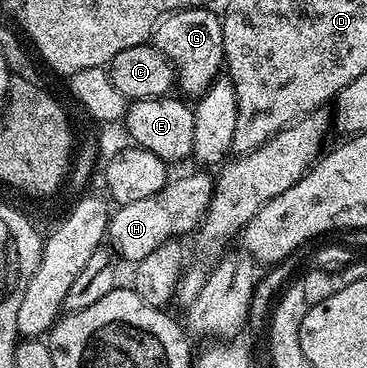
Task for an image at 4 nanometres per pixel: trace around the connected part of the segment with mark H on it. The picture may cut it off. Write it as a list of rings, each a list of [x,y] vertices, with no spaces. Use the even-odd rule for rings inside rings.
[[[186,174],[183,178],[174,176],[155,195],[119,205],[110,216],[109,245],[121,261],[123,258],[127,264],[133,264],[144,260],[144,256],[148,256],[152,248],[158,248],[160,244],[181,239],[181,234],[193,235],[208,212],[214,196],[214,184],[215,179],[211,175],[210,178],[206,174]]]

